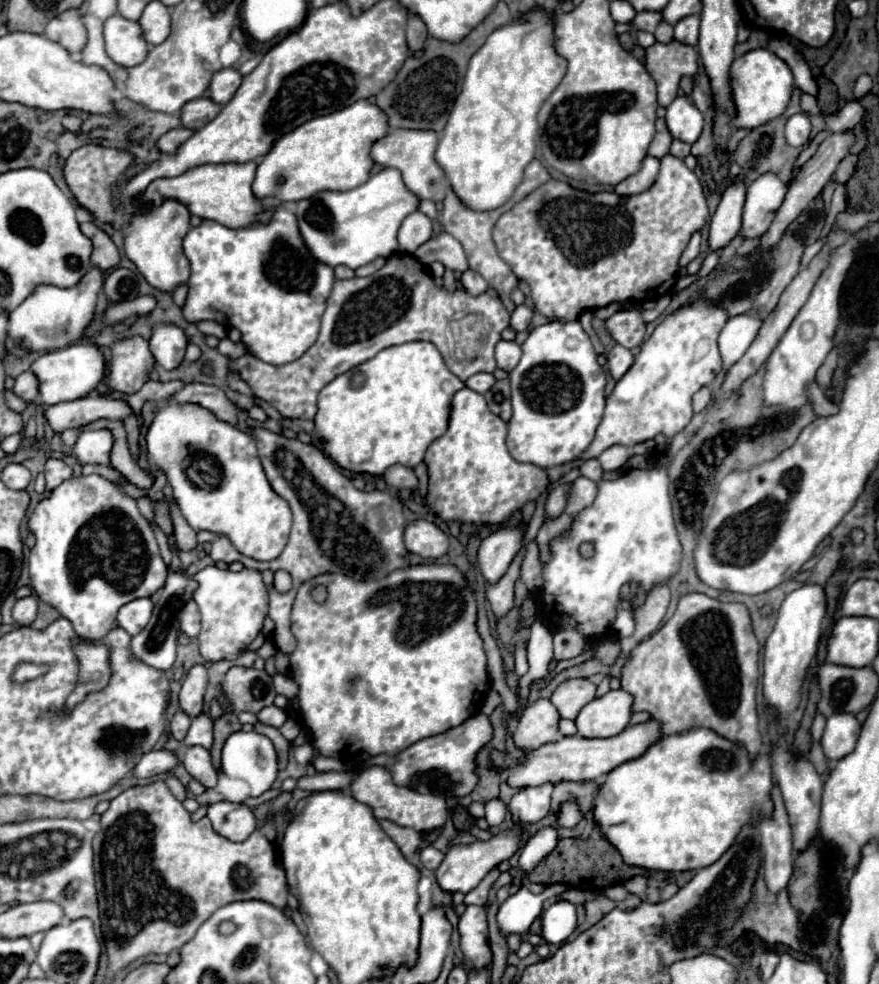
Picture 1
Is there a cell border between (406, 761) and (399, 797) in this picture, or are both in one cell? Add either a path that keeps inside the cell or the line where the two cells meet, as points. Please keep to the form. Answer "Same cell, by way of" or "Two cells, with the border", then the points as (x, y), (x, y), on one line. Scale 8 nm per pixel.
Two cells, with the border (367, 765), (383, 766), (383, 768), (390, 772), (394, 783), (399, 786), (411, 788), (411, 790), (421, 794), (442, 796), (448, 801)

